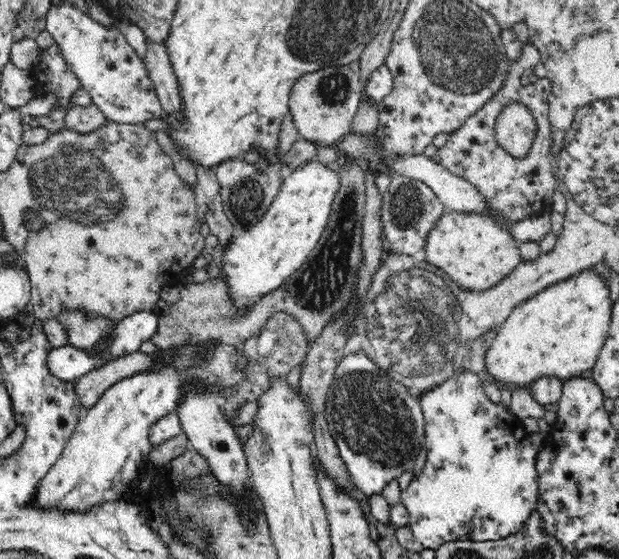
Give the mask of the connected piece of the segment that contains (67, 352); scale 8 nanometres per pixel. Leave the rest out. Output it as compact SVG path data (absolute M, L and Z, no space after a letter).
M71 345L52 348L49 354L47 354L47 369L49 369L49 373L63 382L69 381L73 383L79 377L91 372L97 365L99 365L99 359L95 357L95 353L89 355L87 351L77 349L77 347Z

